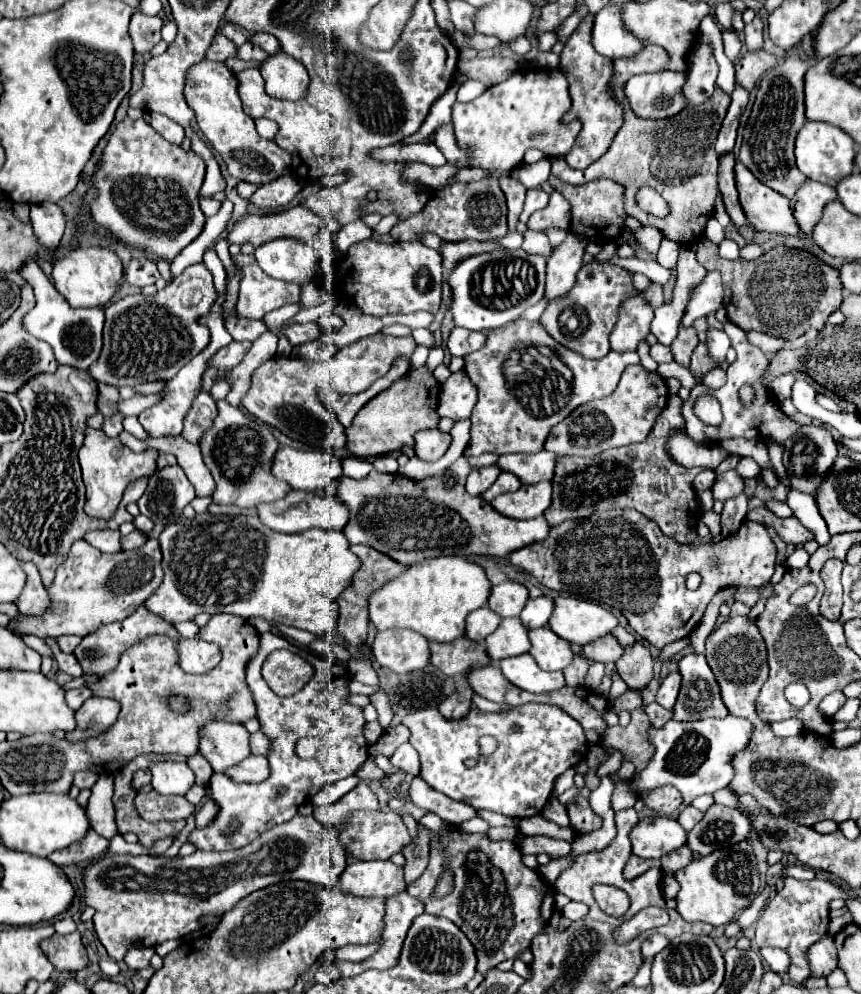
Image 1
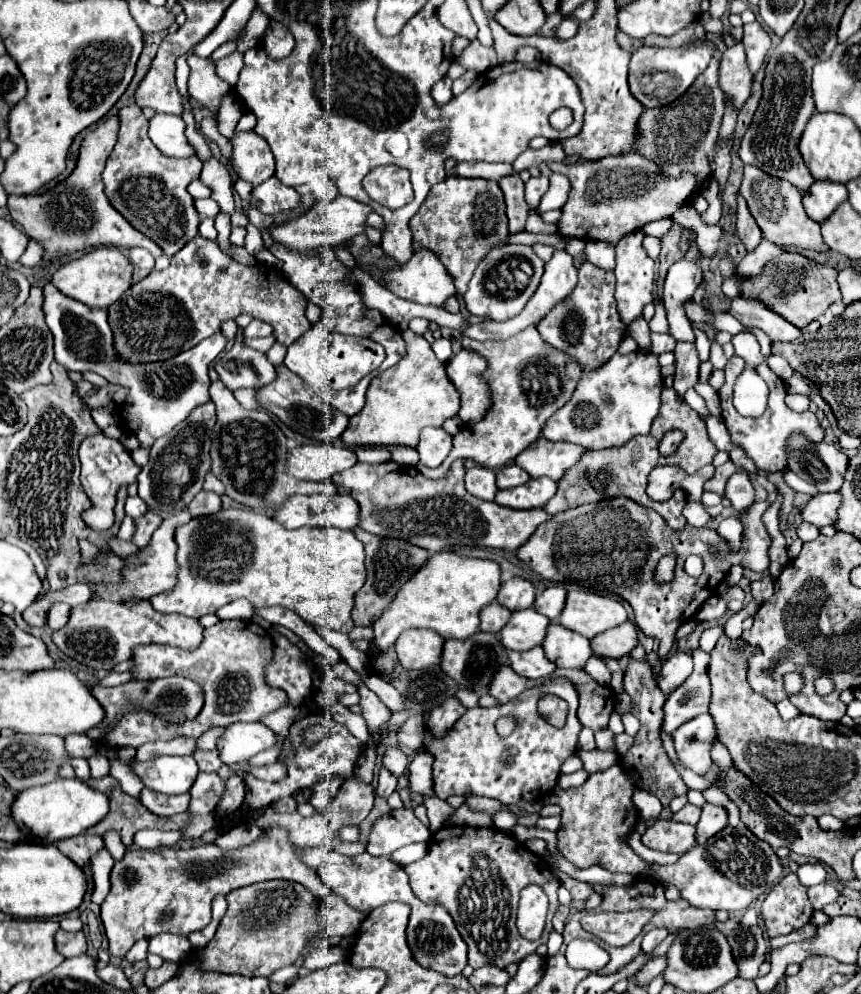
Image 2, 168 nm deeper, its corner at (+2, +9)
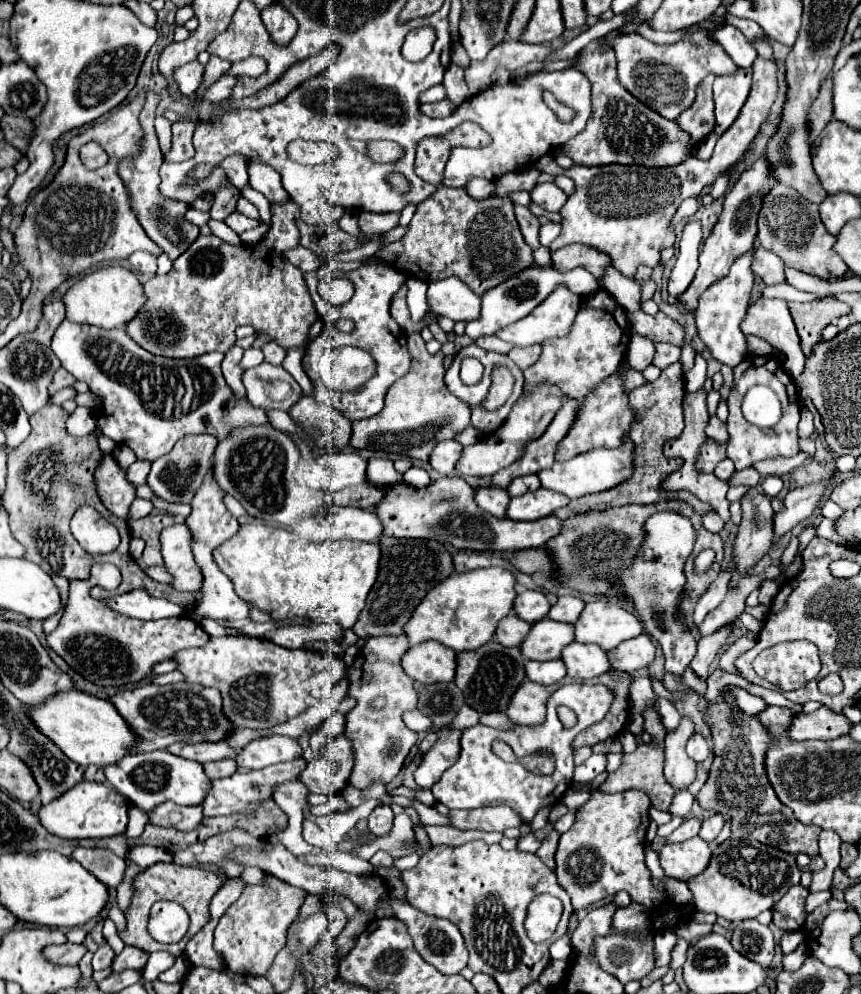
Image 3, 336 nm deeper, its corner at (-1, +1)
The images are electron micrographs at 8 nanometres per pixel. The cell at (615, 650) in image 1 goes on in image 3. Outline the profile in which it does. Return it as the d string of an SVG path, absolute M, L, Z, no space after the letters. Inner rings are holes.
M641 633L625 643L621 643L617 649L607 653L611 667L625 671L625 673L633 673L635 669L647 667L653 657L655 657L655 647L651 643L651 637L647 633Z

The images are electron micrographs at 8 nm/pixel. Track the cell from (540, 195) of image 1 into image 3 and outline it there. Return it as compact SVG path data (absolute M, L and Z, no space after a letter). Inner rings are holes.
M539 183L531 191L531 201L545 211L559 211L565 205L567 195L561 193L555 183Z

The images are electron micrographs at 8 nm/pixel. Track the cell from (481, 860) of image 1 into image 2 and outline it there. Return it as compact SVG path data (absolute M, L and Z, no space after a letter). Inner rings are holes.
M442 827L428 841L428 853L420 861L406 865L404 871L410 877L410 887L412 887L414 895L418 895L424 903L442 905L452 915L462 939L468 945L468 965L472 965L474 969L484 967L484 965L496 965L496 967L504 969L506 965L520 963L524 957L536 953L536 947L542 943L542 939L528 941L516 929L516 911L518 911L520 891L532 883L540 885L550 899L548 923L544 929L544 943L548 941L548 933L552 929L552 917L560 905L558 903L560 881L552 877L550 865L540 855L534 855L526 845L514 841L504 831L498 831L494 827L492 829L488 829L488 827L480 827L480 829L476 829L476 827Z

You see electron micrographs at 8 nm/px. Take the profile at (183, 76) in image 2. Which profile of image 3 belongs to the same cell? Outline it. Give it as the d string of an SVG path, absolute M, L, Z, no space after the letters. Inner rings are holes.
M193 122L172 124L172 147L170 152L163 156L164 160L182 162L194 156L195 150L192 144L192 135L195 126L196 124Z

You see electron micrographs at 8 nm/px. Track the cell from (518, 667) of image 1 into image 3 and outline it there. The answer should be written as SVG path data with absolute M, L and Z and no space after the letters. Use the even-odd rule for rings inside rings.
M557 659L557 661L527 661L525 673L527 673L527 679L541 683L541 685L557 683L567 675L561 659Z

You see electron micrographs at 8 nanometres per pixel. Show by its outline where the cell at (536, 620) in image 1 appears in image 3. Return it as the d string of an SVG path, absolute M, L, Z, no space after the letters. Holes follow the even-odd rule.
M565 595L565 597L559 597L555 605L551 605L547 617L553 619L553 621L563 621L563 623L575 623L577 617L581 615L583 611L583 599L575 597L575 595Z

